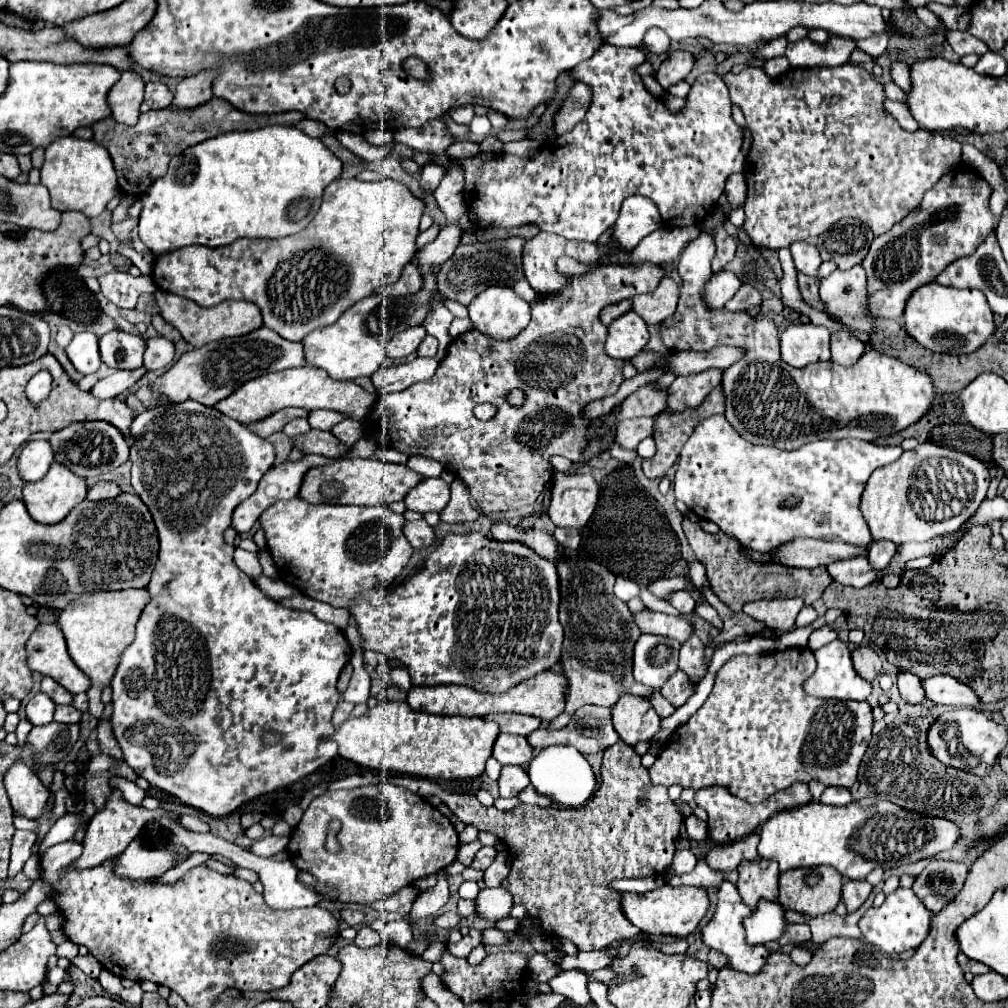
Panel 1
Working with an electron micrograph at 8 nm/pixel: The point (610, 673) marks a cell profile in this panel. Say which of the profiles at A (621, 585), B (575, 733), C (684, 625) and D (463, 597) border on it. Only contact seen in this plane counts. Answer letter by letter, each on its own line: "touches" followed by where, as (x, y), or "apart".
A: touches (615, 594)
B: touches (574, 714)
C: touches (637, 624)
D: touches (559, 604)

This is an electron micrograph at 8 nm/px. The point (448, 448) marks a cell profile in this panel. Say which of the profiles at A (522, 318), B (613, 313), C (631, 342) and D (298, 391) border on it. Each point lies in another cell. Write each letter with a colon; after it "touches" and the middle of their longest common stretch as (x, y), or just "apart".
A: touches (508, 338)
B: touches (607, 306)
C: touches (607, 352)
D: touches (369, 413)

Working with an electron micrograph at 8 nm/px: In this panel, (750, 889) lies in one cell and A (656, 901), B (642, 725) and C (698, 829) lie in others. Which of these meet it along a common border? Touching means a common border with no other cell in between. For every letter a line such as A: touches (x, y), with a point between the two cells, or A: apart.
A: apart
B: apart
C: apart

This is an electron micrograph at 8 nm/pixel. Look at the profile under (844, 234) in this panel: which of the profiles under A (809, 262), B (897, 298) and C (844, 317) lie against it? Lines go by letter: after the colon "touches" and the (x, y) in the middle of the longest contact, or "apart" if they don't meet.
A: touches (818, 251)
B: touches (867, 251)
C: touches (848, 268)

